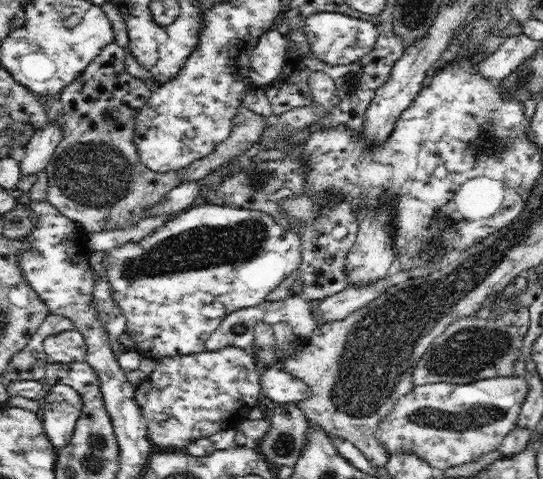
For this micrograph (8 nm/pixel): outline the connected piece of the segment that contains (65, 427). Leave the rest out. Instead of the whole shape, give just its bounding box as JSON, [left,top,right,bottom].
[40,383,84,449]

